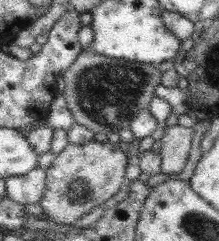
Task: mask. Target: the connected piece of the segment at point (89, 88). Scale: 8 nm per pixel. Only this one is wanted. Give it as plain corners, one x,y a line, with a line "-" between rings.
94,50
84,51
78,60
64,74
66,79
67,100
78,123
94,129
94,132
120,132
122,128
131,128
132,121
143,109
149,109
156,96
156,88
162,84
164,70
158,64
143,63
124,59
117,61

